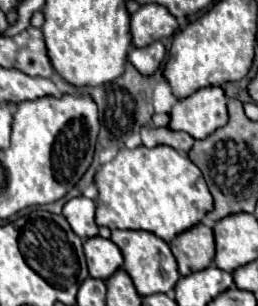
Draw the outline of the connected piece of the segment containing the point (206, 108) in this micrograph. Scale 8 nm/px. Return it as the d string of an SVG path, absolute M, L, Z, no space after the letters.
M207 86L191 96L177 100L171 110L171 130L183 130L193 138L201 140L211 136L217 128L225 126L227 114L227 94L221 86Z

